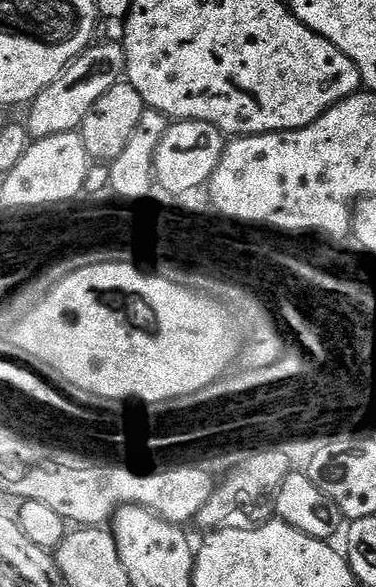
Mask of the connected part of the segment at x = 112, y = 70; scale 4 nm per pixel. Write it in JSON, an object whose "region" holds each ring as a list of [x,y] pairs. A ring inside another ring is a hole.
{"region":[[[93,43],[84,49],[67,70],[58,77],[42,94],[38,94],[27,109],[26,127],[33,137],[53,136],[75,132],[81,127],[91,108],[115,84],[121,83],[124,71],[124,45]]]}

